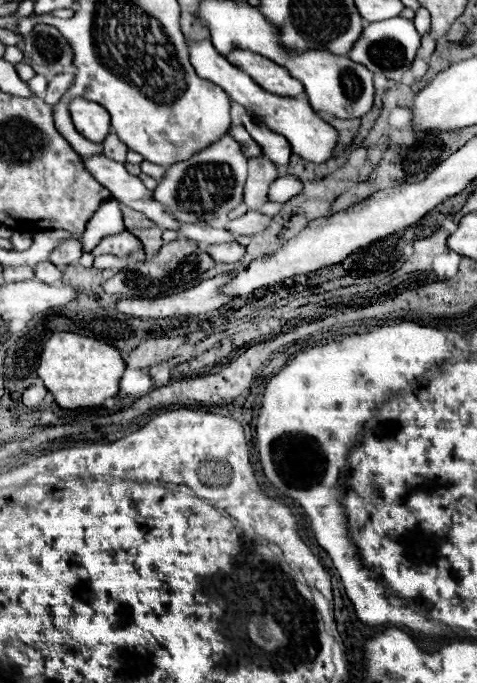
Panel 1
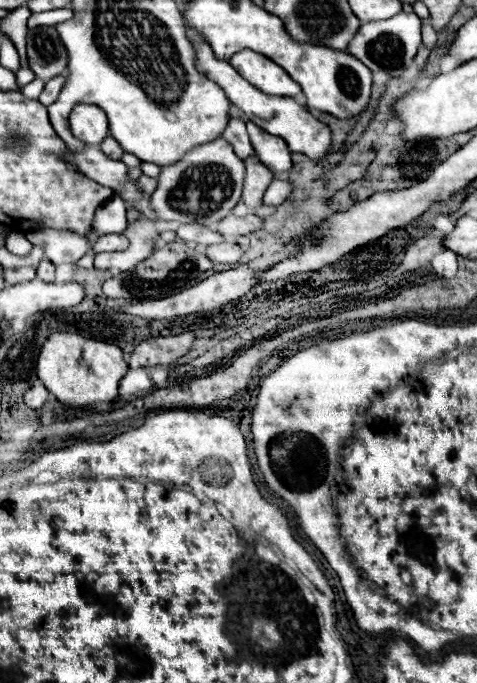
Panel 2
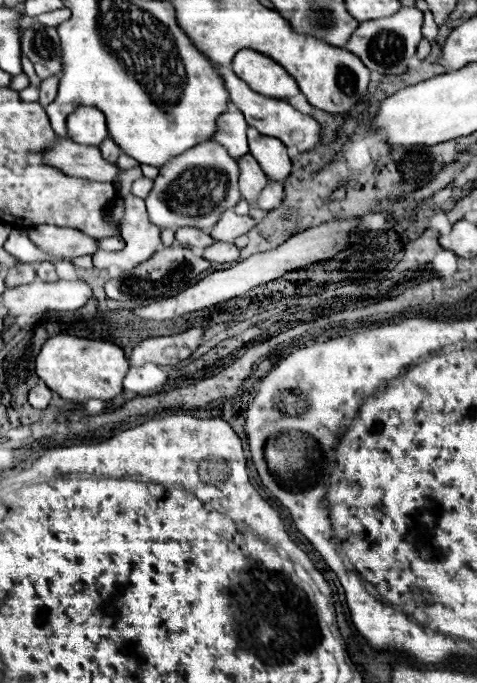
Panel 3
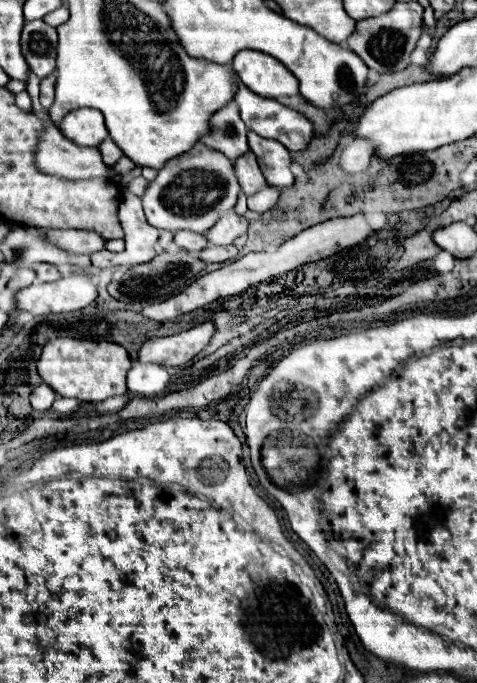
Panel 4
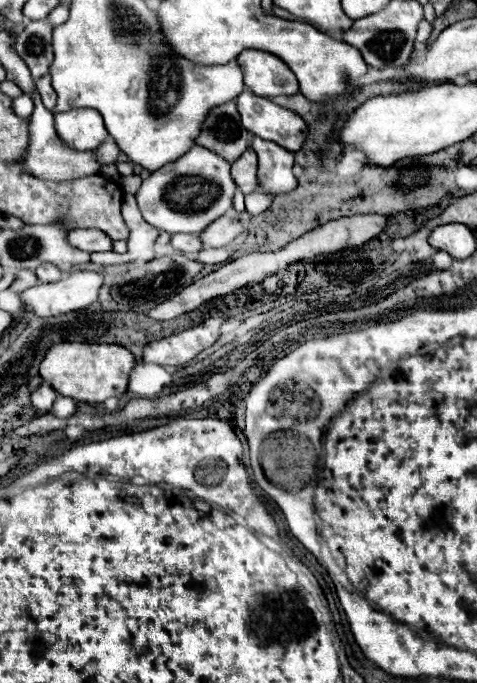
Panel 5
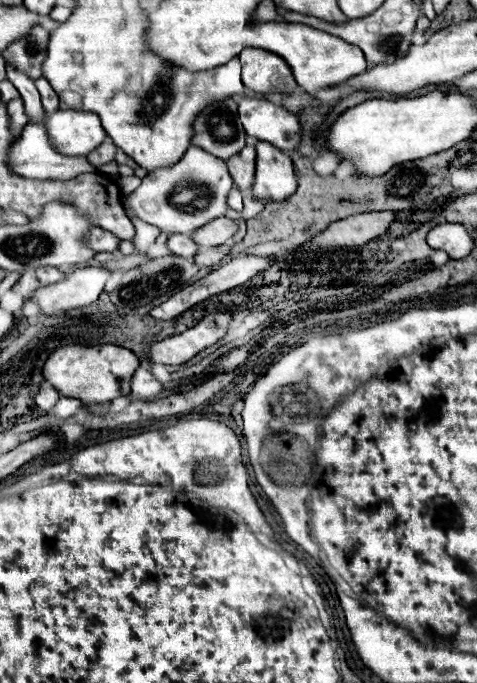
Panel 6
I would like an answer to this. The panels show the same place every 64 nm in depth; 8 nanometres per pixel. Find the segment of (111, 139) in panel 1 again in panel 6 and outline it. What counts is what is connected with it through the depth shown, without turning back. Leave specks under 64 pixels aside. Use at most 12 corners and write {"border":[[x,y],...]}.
{"border":[[106,138],[94,152],[88,154],[92,166],[112,162],[116,146]]}

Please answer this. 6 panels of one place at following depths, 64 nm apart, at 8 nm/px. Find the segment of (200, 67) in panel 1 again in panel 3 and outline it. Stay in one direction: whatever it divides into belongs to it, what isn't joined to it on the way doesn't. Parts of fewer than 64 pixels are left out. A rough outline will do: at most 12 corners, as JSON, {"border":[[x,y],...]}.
{"border":[[218,66],[248,126],[290,152],[318,146],[320,124]]}

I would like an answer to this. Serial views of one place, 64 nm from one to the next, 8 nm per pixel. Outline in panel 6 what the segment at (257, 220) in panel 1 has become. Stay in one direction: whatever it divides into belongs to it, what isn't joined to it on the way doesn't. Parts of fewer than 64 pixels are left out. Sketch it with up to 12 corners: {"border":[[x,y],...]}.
{"border":[[216,218],[192,232],[198,246],[222,246],[236,234],[230,218]]}

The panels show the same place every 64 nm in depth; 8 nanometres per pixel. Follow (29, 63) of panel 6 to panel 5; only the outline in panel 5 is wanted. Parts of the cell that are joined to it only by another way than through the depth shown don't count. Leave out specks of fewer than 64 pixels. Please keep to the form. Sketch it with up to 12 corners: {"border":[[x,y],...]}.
{"border":[[30,22],[12,48],[32,78],[48,74],[52,26]]}

